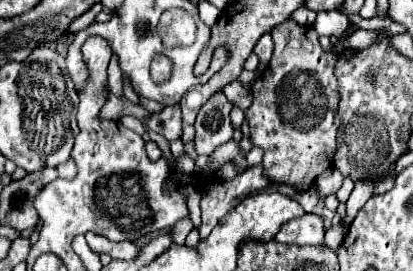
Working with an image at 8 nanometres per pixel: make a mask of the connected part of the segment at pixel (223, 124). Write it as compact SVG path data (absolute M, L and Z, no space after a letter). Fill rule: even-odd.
M219 91L197 113L195 119L195 149L213 151L233 137L233 125L229 119L233 103Z

